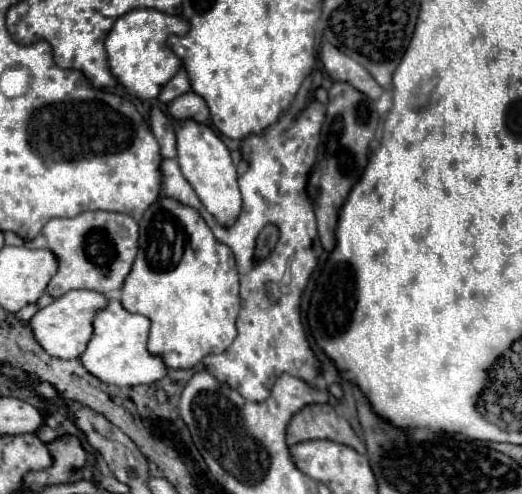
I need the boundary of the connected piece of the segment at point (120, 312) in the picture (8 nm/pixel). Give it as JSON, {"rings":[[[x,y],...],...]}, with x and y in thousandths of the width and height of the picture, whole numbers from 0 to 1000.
{"rings":[[[209,601],[205,621],[182,634],[178,678],[151,727],[174,759],[182,759],[190,771],[205,779],[239,783],[297,775],[316,759],[316,739],[305,723],[285,719],[282,682],[285,682],[285,646],[274,638],[243,634],[224,601]]]}

